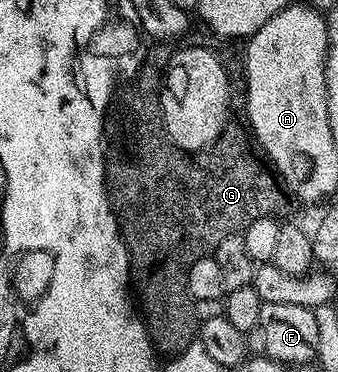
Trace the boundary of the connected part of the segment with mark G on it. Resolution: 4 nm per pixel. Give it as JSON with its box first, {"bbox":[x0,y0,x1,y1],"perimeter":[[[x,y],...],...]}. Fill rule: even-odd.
{"bbox":[97,44,295,356],"perimeter":[[[161,44],[157,51],[153,54],[153,66],[149,64],[142,65],[139,74],[140,77],[145,77],[145,82],[141,83],[139,87],[129,90],[127,83],[127,76],[123,72],[115,72],[113,74],[113,86],[109,86],[109,94],[105,94],[105,106],[101,109],[101,134],[97,134],[97,146],[99,147],[99,196],[103,193],[109,195],[109,205],[113,208],[113,213],[117,216],[117,224],[121,232],[121,237],[125,239],[125,246],[129,249],[129,268],[132,274],[131,286],[135,291],[136,301],[139,303],[140,313],[143,315],[143,321],[145,324],[145,329],[149,332],[149,338],[153,342],[154,351],[158,355],[165,354],[164,356],[172,356],[183,352],[183,348],[187,348],[194,340],[195,335],[199,330],[198,319],[193,319],[193,307],[194,303],[191,301],[188,290],[188,276],[191,264],[195,264],[195,260],[203,260],[204,258],[210,257],[219,248],[219,244],[223,240],[227,240],[227,236],[232,234],[239,234],[246,230],[251,224],[255,224],[255,220],[260,218],[277,218],[278,216],[289,216],[294,213],[293,202],[295,203],[295,198],[292,193],[287,189],[284,182],[281,181],[281,175],[278,174],[277,169],[273,167],[273,162],[265,154],[265,149],[262,148],[257,139],[253,136],[253,131],[249,129],[249,120],[247,117],[247,107],[245,105],[244,97],[239,93],[239,86],[233,83],[233,78],[229,75],[229,70],[227,67],[221,63],[221,58],[212,50],[209,46],[177,46],[181,44],[173,44],[173,46],[168,50],[168,45]]]}

